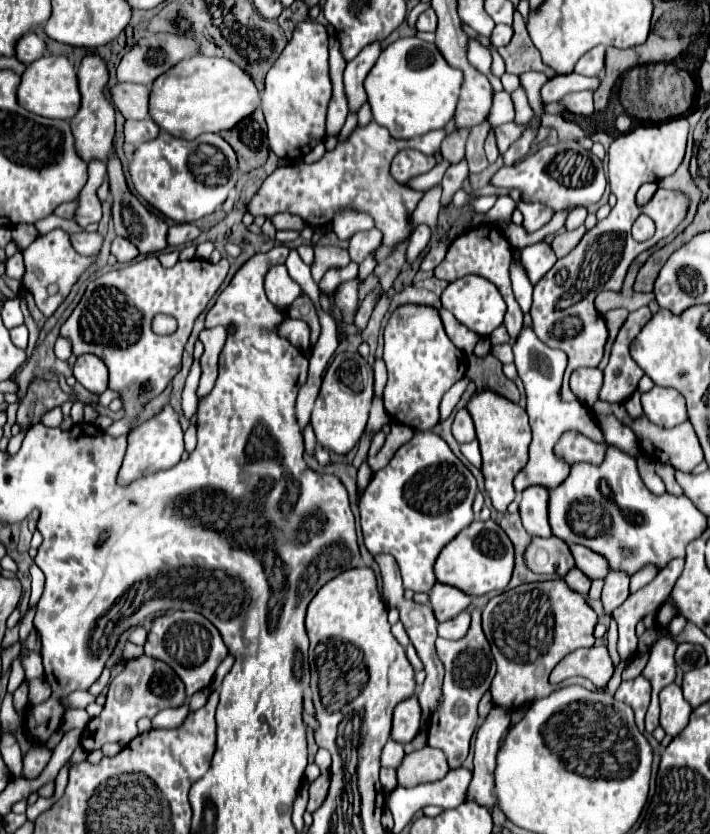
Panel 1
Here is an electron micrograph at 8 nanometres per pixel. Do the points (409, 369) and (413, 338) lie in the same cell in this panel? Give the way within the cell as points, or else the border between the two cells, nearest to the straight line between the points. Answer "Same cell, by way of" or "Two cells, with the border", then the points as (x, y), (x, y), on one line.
Same cell, by way of (407, 354)

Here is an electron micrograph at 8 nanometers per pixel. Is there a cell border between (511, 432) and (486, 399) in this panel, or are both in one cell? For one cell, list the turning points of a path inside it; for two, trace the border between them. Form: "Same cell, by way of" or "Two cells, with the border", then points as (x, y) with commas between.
Same cell, by way of (503, 432)

